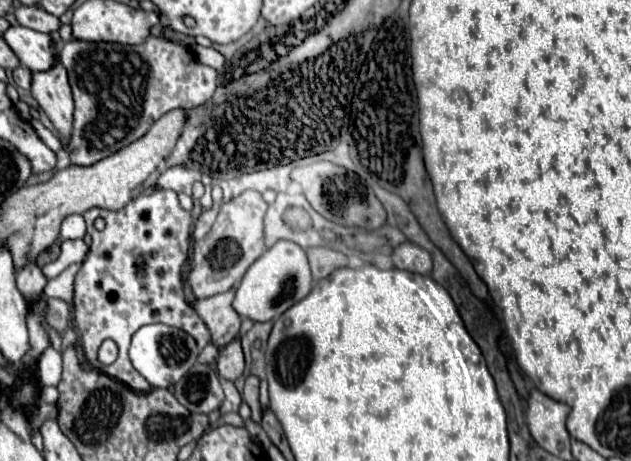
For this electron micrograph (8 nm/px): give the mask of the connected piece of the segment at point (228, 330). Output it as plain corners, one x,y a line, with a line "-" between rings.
226,291
224,295
214,295
204,301
196,301
192,307
204,325
210,329
212,345
226,347
240,331
240,315
232,309
234,291

